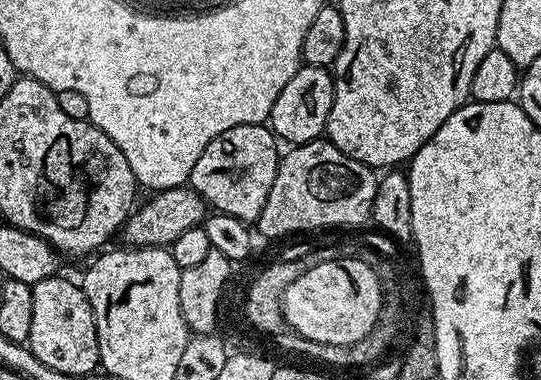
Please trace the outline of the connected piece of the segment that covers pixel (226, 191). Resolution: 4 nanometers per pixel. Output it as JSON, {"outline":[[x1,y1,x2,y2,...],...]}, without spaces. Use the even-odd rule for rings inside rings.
{"outline":[[244,124,229,126,219,134,199,154,199,162,195,162,195,170,191,170,188,187,192,188,210,209,218,213,234,216,246,222,255,222,263,210,263,202,267,202,267,194,271,194,271,182,275,182,277,165,279,163,279,141,265,124]]}

